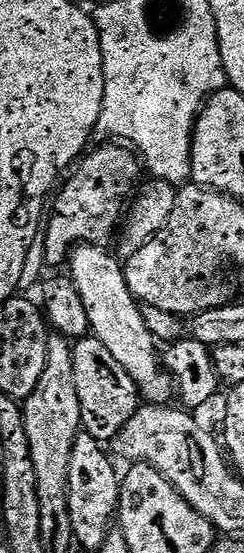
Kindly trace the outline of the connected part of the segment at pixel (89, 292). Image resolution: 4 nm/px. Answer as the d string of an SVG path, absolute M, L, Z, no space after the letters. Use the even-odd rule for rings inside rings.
M76 246L69 255L71 272L69 278L81 297L81 305L85 307L87 325L90 334L121 361L125 373L133 377L139 386L140 396L151 405L167 405L173 399L171 378L157 360L155 346L157 340L146 328L145 321L139 315L140 304L131 294L129 285L123 276L124 264L110 250L102 246Z

